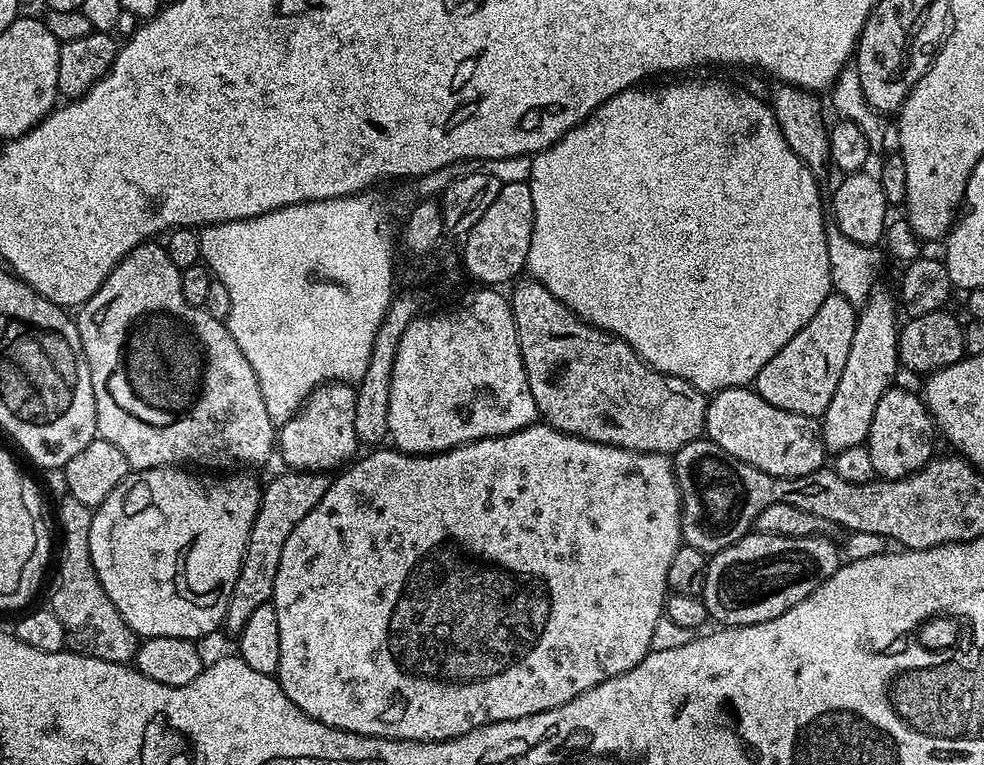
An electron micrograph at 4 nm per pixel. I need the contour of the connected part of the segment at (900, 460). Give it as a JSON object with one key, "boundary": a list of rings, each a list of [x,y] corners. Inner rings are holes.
{"boundary":[[[889,386],[886,394],[882,394],[882,398],[879,399],[878,406],[874,406],[874,420],[870,422],[866,441],[870,458],[874,461],[874,470],[881,480],[897,480],[914,474],[934,456],[934,425],[923,399],[917,393],[915,396],[904,388],[896,387]]]}

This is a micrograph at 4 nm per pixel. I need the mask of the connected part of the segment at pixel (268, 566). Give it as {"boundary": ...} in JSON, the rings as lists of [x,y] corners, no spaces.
{"boundary":[[[284,470],[281,476],[276,476],[269,484],[263,485],[258,514],[246,542],[244,561],[224,615],[223,631],[239,634],[242,626],[246,626],[246,618],[250,618],[258,606],[271,601],[274,578],[278,578],[278,562],[282,562],[282,546],[286,546],[286,538],[294,534],[294,526],[298,526],[298,522],[302,522],[302,518],[306,518],[314,506],[318,506],[329,483],[329,477],[322,472]]]}

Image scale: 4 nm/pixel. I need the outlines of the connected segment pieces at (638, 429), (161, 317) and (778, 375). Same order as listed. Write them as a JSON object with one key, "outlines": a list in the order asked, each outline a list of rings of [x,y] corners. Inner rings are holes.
{"outlines":[[[[524,278],[516,286],[510,292],[512,313],[520,339],[522,362],[526,366],[526,378],[530,382],[530,394],[534,394],[536,410],[543,423],[583,440],[609,444],[631,452],[675,454],[682,446],[705,435],[708,409],[705,393],[699,392],[682,378],[654,370],[625,340],[574,315],[536,280]]],[[[160,242],[139,244],[134,250],[130,250],[130,254],[123,256],[106,278],[106,282],[102,282],[100,289],[85,304],[80,305],[74,316],[76,329],[82,338],[82,350],[86,354],[92,375],[96,399],[96,431],[99,439],[118,446],[118,450],[126,454],[126,462],[132,470],[169,466],[195,466],[200,470],[232,470],[237,466],[248,466],[244,464],[264,464],[274,456],[274,449],[278,444],[278,428],[270,422],[270,414],[266,414],[266,402],[262,398],[254,366],[250,366],[250,362],[246,362],[246,354],[238,350],[238,342],[234,342],[234,338],[229,334],[225,321],[216,320],[204,307],[199,308],[186,302],[186,294],[182,294],[182,270],[174,266],[174,262],[170,262],[167,247],[163,243],[156,243]]],[[[831,295],[818,306],[818,314],[762,366],[754,381],[754,390],[770,406],[778,406],[778,410],[790,410],[794,414],[823,417],[826,406],[830,406],[830,398],[834,398],[834,389],[838,387],[838,378],[842,378],[842,369],[846,366],[846,358],[850,354],[850,342],[854,342],[856,329],[857,305],[846,302],[846,298]]]]}

